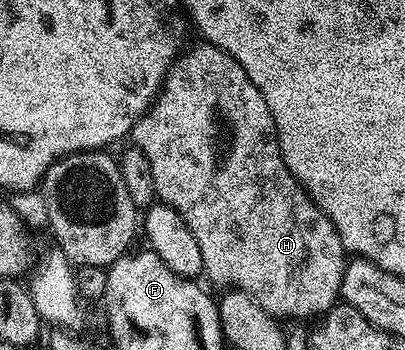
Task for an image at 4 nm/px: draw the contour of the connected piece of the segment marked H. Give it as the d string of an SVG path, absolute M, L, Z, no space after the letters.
M208 43L193 45L189 50L182 52L169 68L169 73L161 85L161 92L149 111L137 120L133 127L131 141L141 148L145 161L149 164L149 177L153 180L153 189L157 192L156 200L163 205L171 206L179 215L183 215L183 221L187 227L191 227L191 235L195 235L195 243L199 243L199 252L203 255L205 264L204 276L210 277L221 287L242 289L244 293L250 293L272 317L286 319L285 317L314 317L320 318L329 312L334 305L338 304L341 296L341 284L347 264L347 254L343 243L339 239L339 231L327 219L327 215L320 207L309 198L309 192L301 186L301 183L291 175L287 163L283 163L283 155L277 138L275 119L263 99L263 95L247 79L247 71L239 67L239 63L227 51Z

